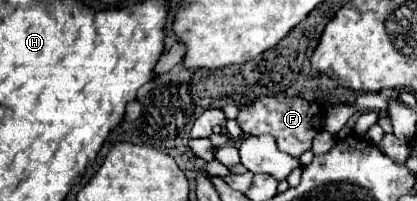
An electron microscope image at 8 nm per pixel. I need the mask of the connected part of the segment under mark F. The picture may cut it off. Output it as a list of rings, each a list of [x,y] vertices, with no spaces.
[[[285,92],[277,96],[259,96],[251,104],[239,110],[237,124],[243,130],[243,134],[259,136],[259,134],[271,134],[279,146],[279,150],[299,158],[303,152],[311,150],[311,142],[315,134],[321,130],[321,106],[317,102],[307,102],[299,96],[287,96]]]

